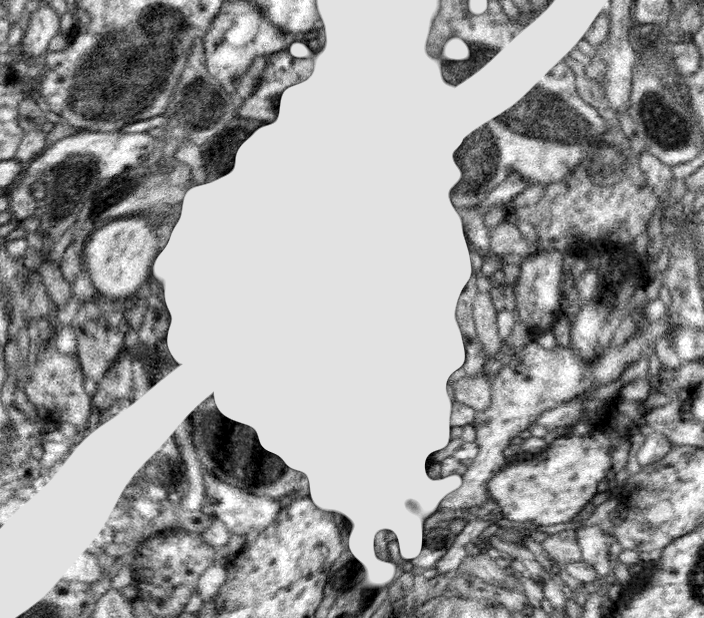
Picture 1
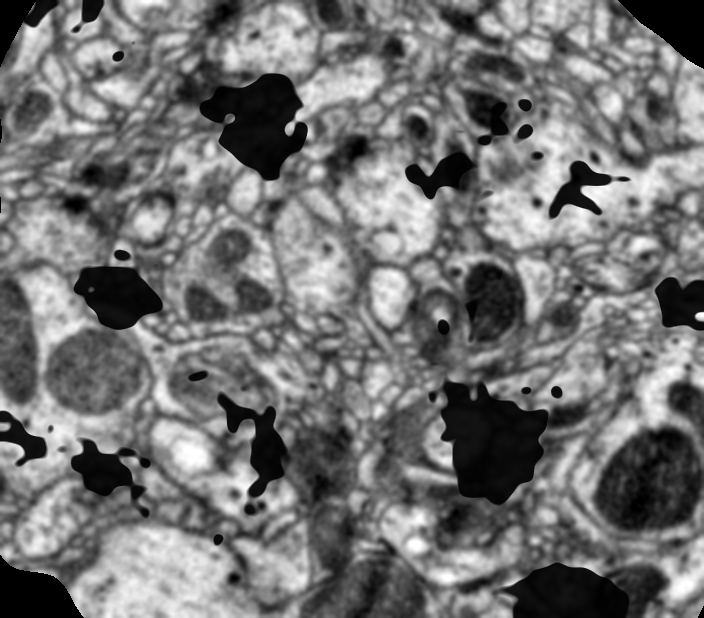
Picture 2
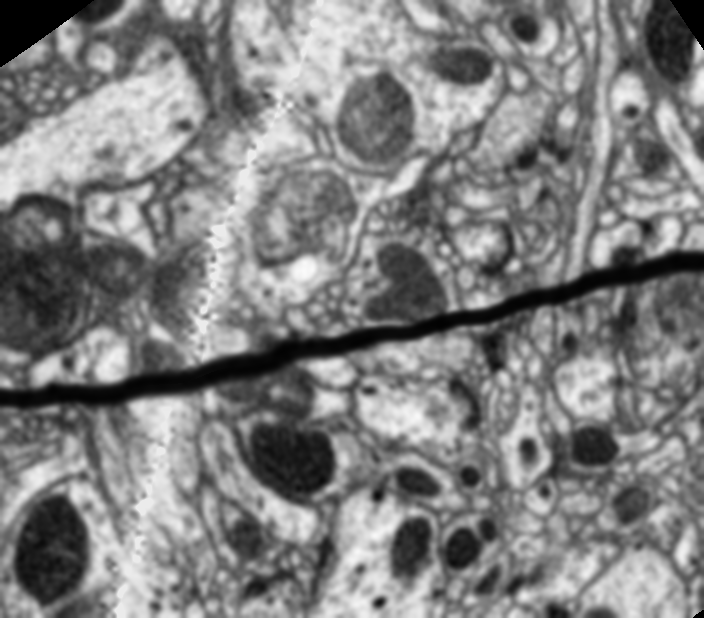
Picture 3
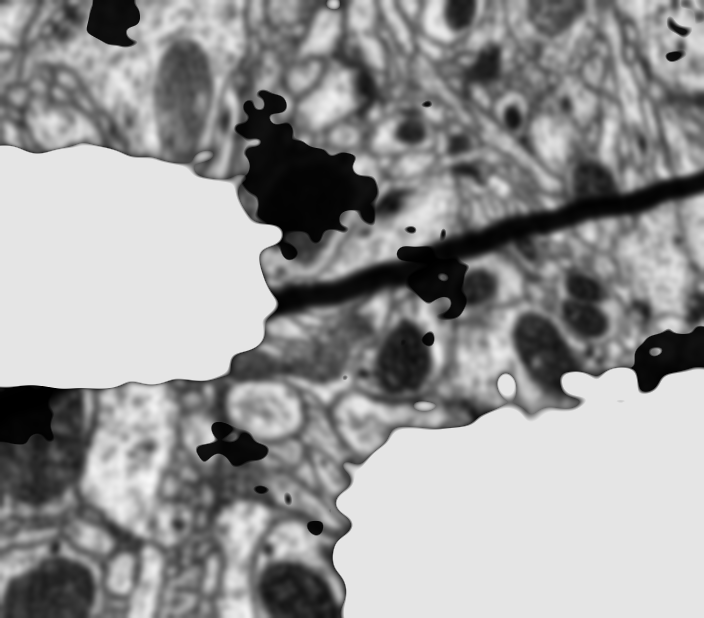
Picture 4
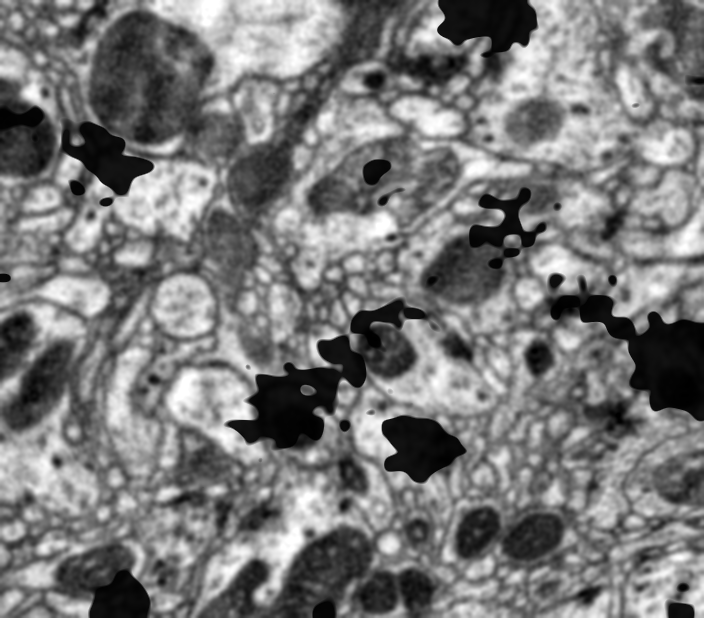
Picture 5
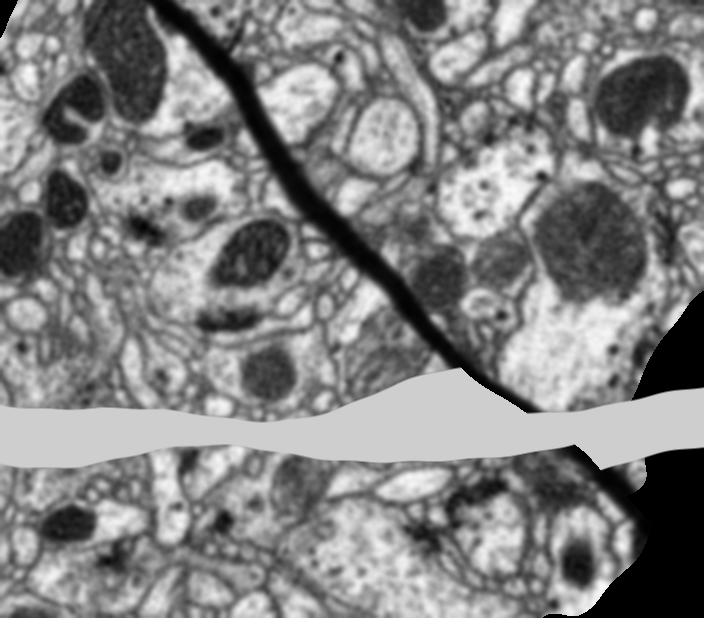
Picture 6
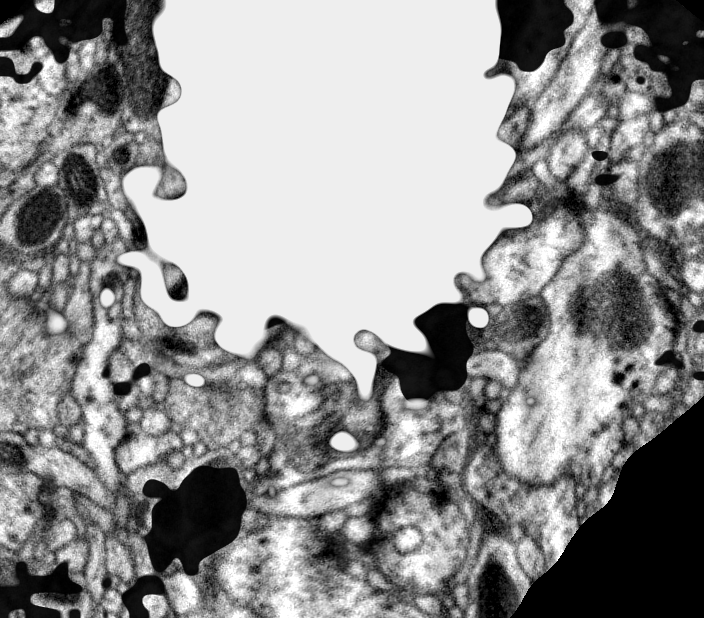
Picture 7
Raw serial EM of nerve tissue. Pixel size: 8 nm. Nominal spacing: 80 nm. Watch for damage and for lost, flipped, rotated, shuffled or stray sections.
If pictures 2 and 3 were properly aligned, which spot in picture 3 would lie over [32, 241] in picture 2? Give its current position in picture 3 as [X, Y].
[514, 101]

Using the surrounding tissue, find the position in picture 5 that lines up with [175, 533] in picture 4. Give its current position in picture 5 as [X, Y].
[81, 239]

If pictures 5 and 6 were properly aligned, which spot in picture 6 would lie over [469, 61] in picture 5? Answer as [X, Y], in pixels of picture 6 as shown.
[449, 530]

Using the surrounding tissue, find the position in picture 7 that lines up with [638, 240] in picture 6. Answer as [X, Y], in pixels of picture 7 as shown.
[652, 318]

